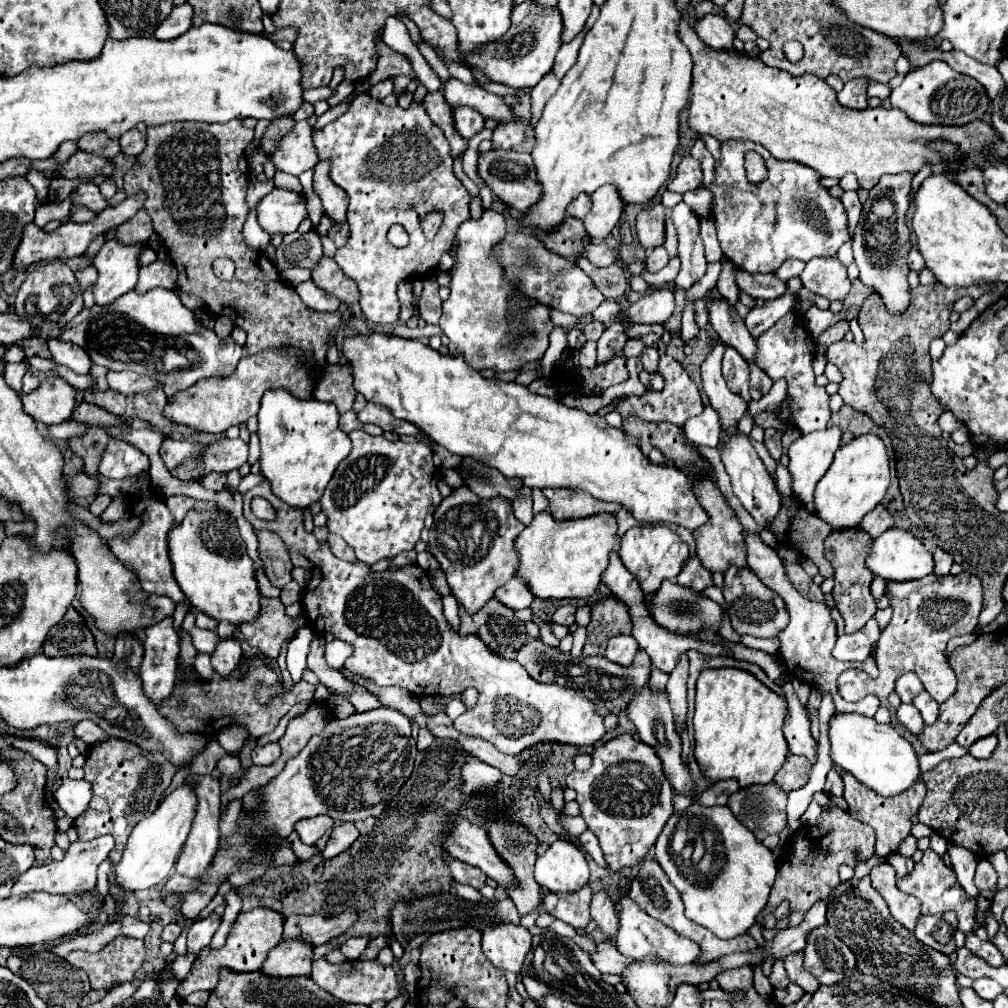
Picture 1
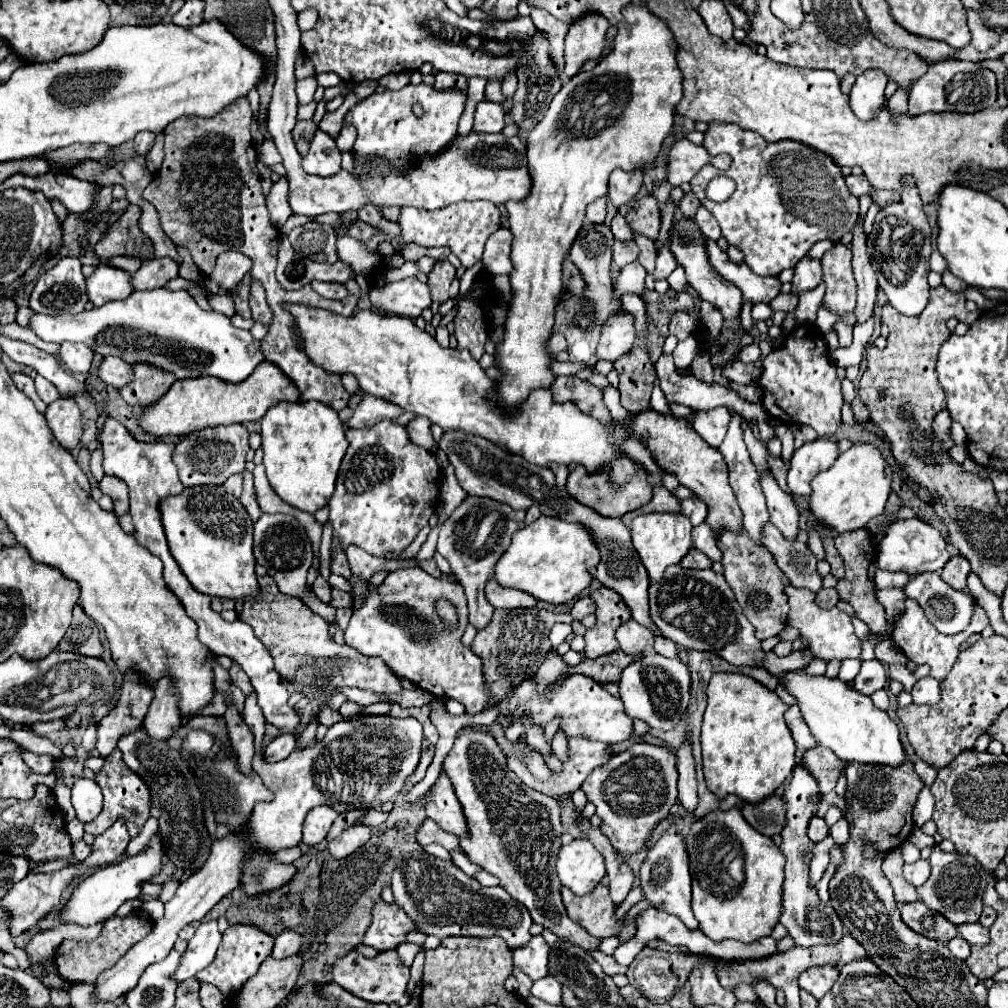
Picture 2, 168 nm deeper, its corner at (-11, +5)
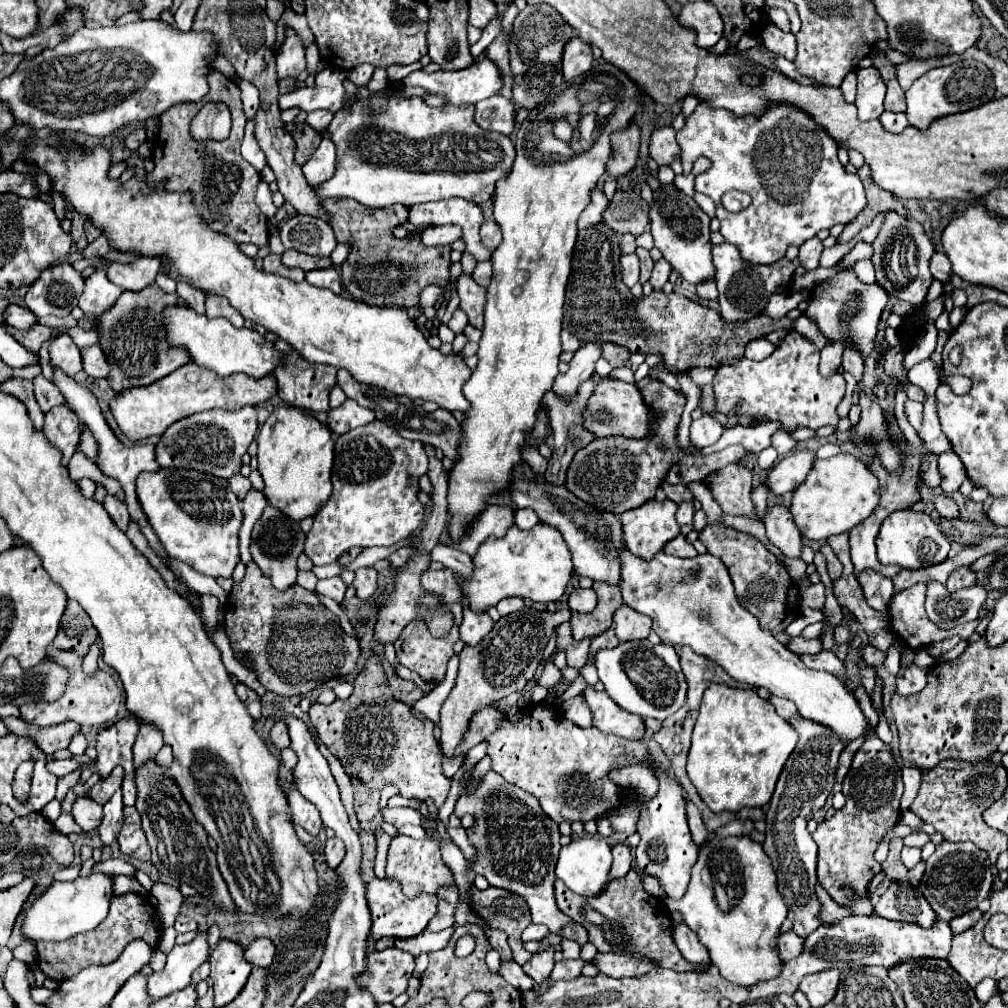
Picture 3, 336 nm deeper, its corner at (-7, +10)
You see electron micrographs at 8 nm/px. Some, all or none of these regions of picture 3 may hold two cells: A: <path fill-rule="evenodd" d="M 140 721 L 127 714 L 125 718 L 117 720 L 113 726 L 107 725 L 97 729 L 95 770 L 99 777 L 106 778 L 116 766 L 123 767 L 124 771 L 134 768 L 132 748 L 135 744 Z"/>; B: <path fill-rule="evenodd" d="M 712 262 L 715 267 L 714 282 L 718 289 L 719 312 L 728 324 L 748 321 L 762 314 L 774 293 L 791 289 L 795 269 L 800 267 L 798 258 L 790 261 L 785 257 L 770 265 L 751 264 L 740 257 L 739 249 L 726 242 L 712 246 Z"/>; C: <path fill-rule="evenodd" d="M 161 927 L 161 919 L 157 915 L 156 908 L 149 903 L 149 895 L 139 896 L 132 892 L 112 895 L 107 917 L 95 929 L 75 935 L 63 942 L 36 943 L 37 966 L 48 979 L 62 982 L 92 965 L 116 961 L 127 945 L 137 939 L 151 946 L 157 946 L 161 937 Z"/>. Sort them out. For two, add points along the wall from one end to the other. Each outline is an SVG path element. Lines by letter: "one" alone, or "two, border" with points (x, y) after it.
A: one
B: one
C: one

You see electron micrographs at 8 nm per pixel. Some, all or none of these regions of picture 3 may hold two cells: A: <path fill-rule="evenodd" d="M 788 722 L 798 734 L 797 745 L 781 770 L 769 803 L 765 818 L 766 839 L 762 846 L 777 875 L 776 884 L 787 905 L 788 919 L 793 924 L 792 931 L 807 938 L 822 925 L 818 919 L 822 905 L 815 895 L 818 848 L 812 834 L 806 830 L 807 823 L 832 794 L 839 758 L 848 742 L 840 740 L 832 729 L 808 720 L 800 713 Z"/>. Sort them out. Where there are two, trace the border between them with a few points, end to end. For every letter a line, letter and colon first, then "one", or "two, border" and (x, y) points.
A: one

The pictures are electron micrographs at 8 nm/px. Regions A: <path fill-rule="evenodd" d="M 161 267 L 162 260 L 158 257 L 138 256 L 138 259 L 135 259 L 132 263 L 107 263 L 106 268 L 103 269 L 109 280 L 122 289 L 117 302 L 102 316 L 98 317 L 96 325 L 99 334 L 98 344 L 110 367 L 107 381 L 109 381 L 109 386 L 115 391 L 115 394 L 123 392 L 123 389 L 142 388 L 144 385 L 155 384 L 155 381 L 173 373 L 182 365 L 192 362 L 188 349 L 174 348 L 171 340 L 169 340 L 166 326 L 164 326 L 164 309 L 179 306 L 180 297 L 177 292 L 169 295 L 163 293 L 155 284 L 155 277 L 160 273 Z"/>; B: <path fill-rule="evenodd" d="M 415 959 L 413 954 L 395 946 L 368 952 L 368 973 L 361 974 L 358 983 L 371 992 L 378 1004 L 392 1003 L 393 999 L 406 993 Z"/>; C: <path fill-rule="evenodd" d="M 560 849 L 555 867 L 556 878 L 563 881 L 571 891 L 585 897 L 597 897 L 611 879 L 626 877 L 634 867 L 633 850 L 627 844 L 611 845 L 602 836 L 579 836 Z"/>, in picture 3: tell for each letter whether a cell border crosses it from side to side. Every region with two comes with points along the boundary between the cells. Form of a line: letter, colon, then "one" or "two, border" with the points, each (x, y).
A: two, border (154, 282), (144, 286), (139, 291), (122, 290)
B: one
C: two, border (612, 845), (609, 869), (609, 876), (611, 878)

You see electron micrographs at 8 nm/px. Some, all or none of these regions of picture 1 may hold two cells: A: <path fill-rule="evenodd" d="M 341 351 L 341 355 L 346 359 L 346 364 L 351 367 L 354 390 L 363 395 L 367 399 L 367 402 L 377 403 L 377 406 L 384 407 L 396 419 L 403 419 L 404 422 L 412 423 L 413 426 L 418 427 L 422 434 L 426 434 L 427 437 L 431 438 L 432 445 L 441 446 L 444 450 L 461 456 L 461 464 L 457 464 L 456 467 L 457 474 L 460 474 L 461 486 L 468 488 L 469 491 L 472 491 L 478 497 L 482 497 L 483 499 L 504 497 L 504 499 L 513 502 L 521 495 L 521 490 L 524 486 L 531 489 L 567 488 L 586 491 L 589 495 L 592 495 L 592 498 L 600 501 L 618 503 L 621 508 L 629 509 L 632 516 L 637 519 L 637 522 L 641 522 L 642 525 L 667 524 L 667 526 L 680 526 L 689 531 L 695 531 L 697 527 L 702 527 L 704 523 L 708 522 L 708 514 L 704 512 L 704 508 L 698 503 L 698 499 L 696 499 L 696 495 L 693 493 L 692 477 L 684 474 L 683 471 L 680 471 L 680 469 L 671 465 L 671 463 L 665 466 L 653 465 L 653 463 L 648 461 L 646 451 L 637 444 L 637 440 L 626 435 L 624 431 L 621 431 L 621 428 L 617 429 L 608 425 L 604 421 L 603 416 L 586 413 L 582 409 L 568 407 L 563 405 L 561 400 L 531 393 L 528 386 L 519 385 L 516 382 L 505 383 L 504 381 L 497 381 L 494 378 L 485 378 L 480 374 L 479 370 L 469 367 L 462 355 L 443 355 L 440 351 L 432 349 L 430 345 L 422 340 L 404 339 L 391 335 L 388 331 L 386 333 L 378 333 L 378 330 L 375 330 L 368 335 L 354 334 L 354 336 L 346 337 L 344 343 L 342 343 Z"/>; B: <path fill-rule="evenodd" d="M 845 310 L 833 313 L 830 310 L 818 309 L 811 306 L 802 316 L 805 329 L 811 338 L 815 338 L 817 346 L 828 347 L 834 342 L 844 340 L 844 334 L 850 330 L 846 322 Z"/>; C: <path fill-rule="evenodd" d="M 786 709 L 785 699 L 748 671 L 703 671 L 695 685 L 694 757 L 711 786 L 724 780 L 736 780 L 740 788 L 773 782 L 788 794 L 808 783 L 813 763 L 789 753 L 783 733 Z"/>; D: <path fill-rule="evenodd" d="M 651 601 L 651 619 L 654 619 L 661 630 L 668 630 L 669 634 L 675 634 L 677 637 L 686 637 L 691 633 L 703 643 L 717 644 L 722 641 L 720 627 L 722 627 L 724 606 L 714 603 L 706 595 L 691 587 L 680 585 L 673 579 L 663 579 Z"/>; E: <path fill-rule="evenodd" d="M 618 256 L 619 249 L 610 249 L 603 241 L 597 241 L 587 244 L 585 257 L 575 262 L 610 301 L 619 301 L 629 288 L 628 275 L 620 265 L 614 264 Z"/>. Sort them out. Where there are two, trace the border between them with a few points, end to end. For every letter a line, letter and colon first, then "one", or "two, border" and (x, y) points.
A: two, border (462, 457), (470, 455), (509, 477), (517, 477), (525, 485)
B: two, border (844, 320), (838, 320), (815, 338)
C: two, border (788, 751), (784, 762), (775, 773), (773, 781)
D: one
E: two, border (584, 257), (588, 258), (598, 267), (613, 264)

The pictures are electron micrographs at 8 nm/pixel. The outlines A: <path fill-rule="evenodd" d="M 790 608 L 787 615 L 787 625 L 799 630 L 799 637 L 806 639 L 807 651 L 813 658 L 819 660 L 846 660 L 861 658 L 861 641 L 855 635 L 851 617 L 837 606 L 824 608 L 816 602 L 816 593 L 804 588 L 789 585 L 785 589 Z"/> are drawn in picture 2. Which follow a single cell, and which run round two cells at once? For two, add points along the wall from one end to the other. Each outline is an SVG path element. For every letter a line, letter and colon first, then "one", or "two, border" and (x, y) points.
A: one

